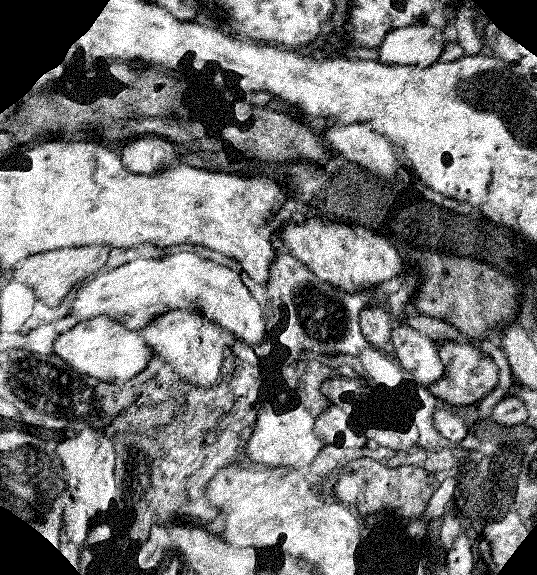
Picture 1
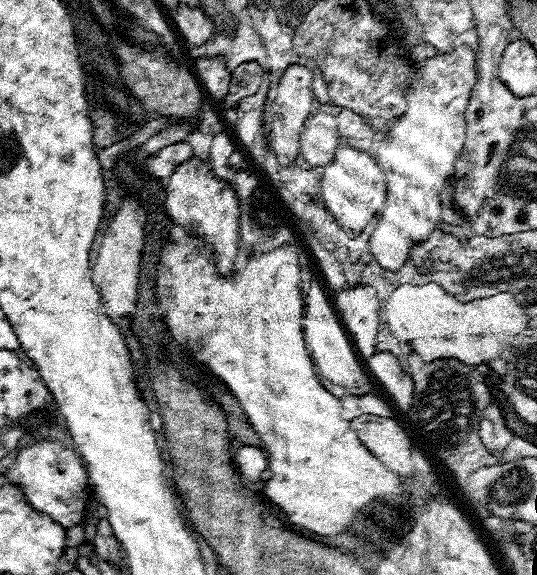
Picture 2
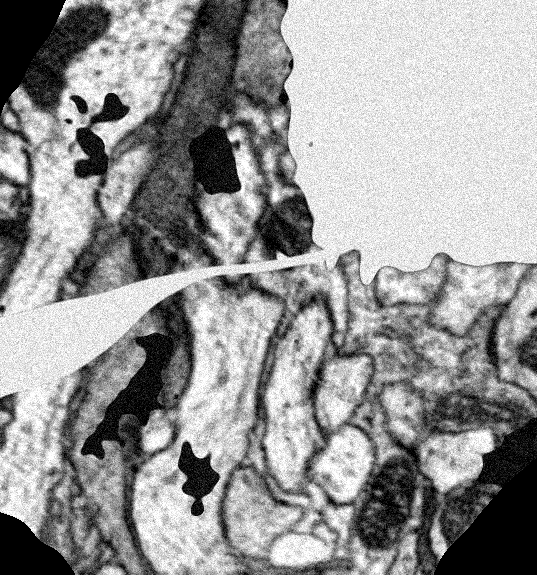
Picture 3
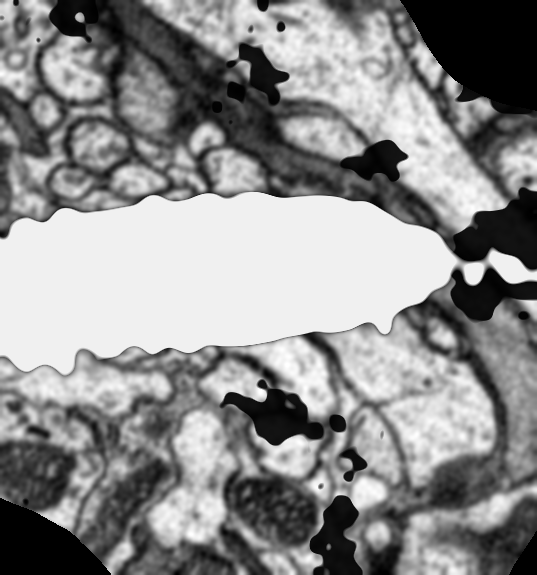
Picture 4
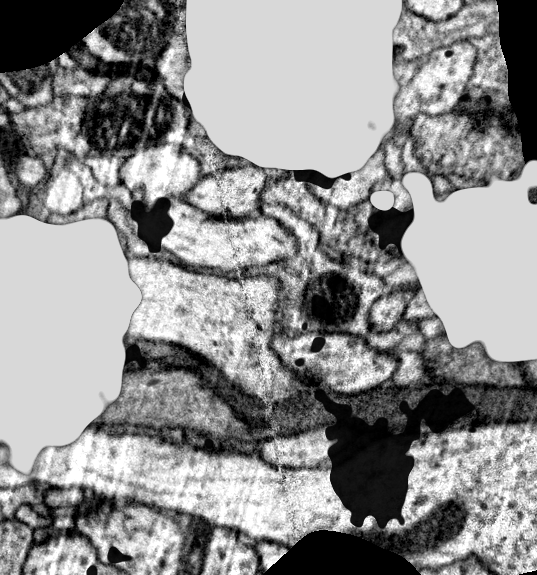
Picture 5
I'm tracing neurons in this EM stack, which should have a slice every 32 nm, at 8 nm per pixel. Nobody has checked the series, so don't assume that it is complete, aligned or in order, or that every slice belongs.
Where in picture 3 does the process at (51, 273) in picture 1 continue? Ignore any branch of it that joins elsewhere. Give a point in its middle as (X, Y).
(254, 518)

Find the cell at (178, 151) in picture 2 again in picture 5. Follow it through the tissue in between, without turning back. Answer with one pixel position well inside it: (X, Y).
(409, 371)

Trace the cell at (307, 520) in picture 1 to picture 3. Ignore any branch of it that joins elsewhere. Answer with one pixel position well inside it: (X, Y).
(489, 275)

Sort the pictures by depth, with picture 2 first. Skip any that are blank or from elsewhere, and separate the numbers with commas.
2, 4, 5, 3, 1

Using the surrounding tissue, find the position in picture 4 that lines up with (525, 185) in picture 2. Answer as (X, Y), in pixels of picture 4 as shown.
(46, 480)

